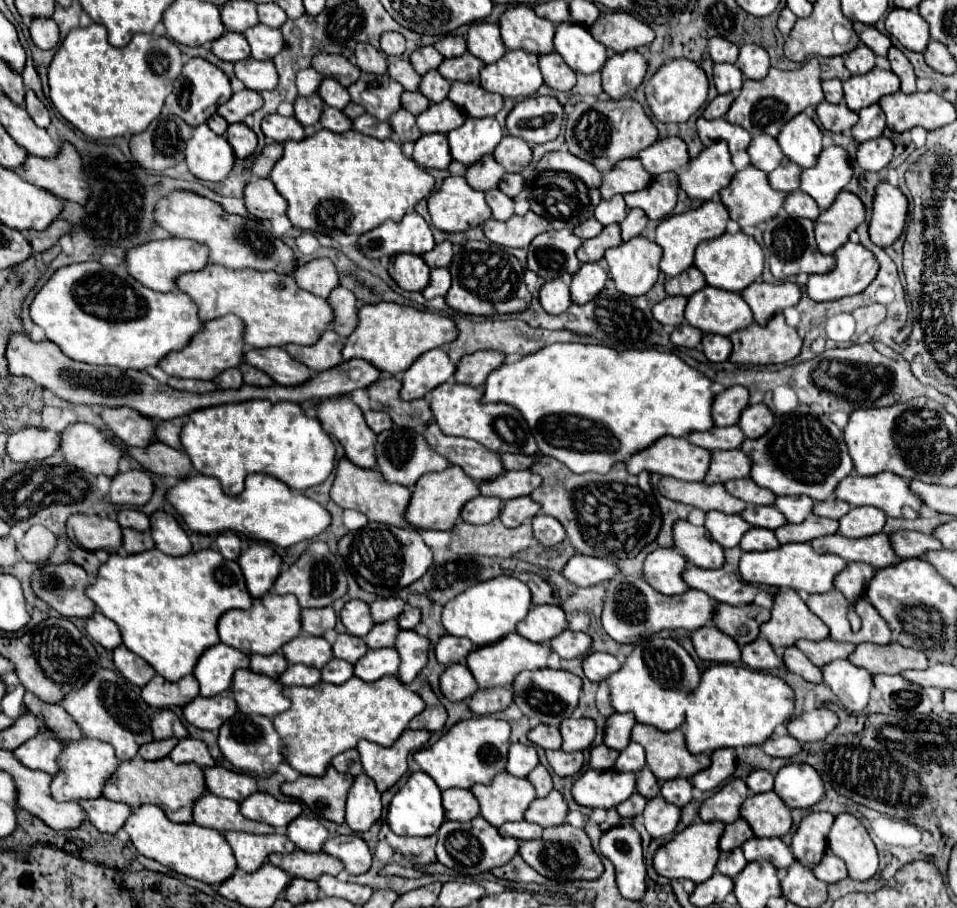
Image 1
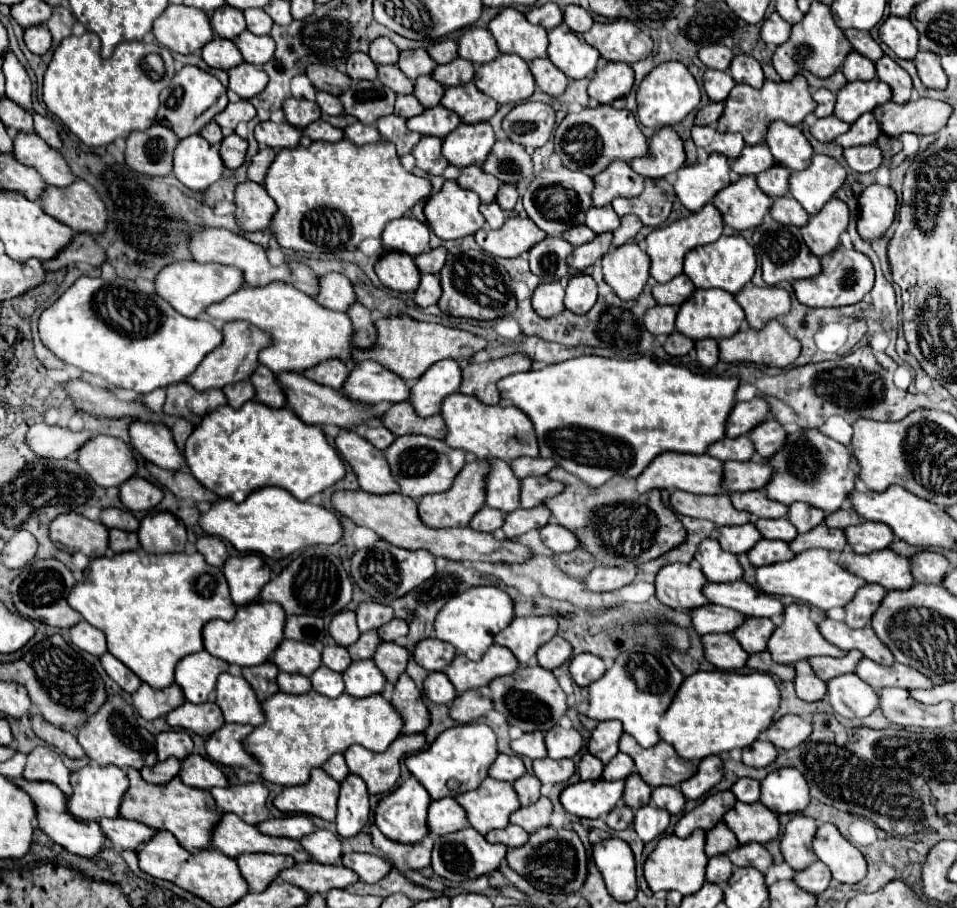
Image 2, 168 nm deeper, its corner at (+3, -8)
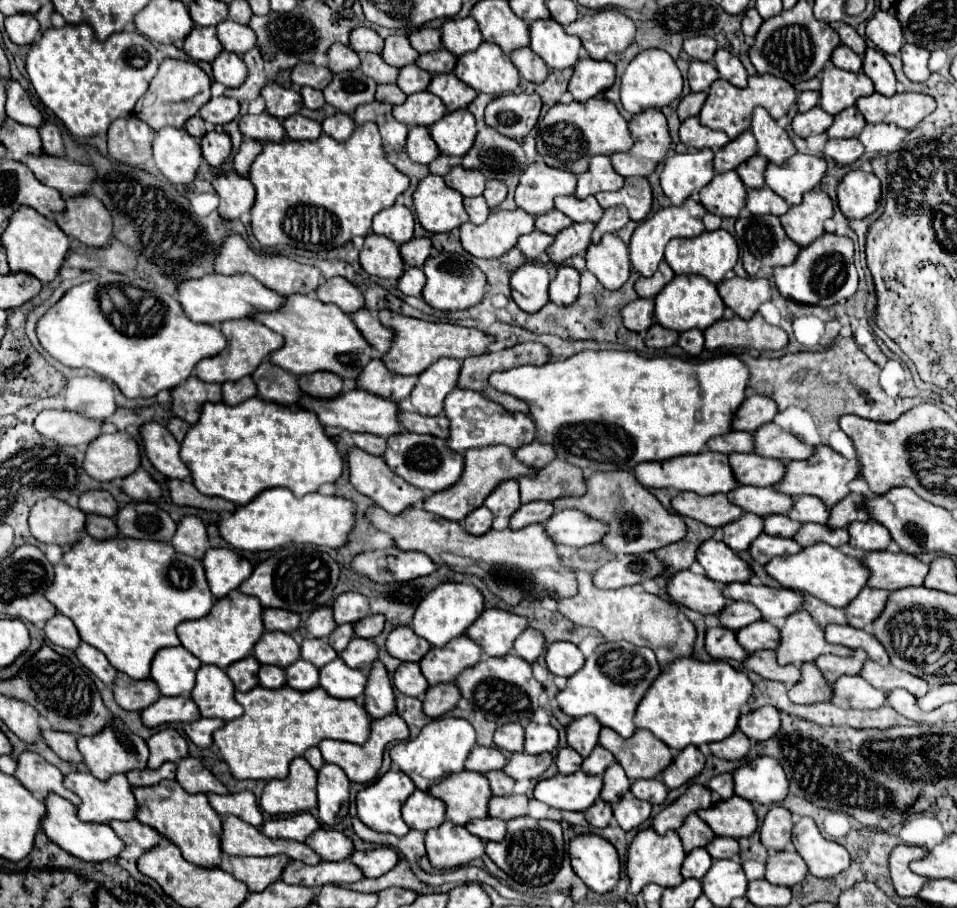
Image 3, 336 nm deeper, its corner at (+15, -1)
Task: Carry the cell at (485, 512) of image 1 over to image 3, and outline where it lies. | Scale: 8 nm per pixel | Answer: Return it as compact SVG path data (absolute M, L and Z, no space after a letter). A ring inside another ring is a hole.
M486 506L472 510L470 516L464 518L464 528L474 536L486 534L492 528L492 512Z

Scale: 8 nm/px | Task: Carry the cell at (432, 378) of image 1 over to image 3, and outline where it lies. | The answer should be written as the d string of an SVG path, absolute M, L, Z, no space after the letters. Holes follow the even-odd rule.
M444 358L418 376L418 384L410 396L418 414L440 416L444 412L444 398L456 388L460 368L460 360Z

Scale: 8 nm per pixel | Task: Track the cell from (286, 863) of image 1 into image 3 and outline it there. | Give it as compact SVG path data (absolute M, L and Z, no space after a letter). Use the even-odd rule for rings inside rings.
M292 860L284 870L282 880L286 884L300 884L300 886L326 886L326 884L350 884L362 880L362 870L352 864L350 860L342 862L320 862L316 866L300 864Z

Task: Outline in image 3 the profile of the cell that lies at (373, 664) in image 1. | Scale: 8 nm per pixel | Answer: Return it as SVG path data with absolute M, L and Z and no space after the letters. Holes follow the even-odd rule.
M340 658L320 668L318 686L324 688L334 698L356 700L364 694L364 684L366 684L366 676L360 670L352 670L344 666Z

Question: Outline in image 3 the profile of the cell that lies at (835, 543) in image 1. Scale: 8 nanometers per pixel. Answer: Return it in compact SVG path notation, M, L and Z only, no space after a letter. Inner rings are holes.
M868 552L862 562L870 568L872 576L868 580L870 588L884 588L884 590L900 590L908 586L922 586L928 574L928 564L920 562L912 554L892 554L884 552Z

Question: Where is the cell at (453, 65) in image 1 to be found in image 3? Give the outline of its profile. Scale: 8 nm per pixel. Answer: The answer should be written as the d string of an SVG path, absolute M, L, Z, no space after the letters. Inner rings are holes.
M440 48L440 50L434 50L434 52L420 54L416 58L416 64L420 68L424 68L426 72L430 72L430 74L436 74L436 72L452 72L454 66L456 66L456 56L452 52L448 52L446 48Z

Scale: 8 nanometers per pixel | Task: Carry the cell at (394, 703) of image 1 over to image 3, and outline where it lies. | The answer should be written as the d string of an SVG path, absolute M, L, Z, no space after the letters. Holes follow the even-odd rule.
M256 686L250 692L236 692L234 698L244 708L244 714L232 722L226 722L220 730L216 730L212 740L220 752L220 758L228 764L228 768L236 780L284 778L288 774L290 760L302 756L310 746L318 746L320 740L324 740L324 738L364 744L366 738L370 736L370 716L364 710L364 706L358 704L356 700L336 700L336 698L328 696L322 688L312 688L308 692L296 692L290 686L282 686L276 690Z

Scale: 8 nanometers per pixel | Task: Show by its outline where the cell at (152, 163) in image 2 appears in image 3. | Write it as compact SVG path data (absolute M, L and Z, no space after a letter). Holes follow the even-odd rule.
M136 116L118 118L108 128L108 152L118 162L142 166L152 156L154 130Z

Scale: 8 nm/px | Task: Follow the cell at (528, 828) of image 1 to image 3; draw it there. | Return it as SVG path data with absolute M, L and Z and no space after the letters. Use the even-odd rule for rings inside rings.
M482 818L482 820L470 820L466 824L468 832L478 836L484 842L500 842L506 836L506 822L496 820L496 818Z

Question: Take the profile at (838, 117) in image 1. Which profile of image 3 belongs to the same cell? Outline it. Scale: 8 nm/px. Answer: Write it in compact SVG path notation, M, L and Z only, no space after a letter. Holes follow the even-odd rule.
M816 106L804 114L796 114L792 120L792 130L800 138L808 138L812 134L826 132L830 128L832 120L834 118L828 112L824 112L820 106Z

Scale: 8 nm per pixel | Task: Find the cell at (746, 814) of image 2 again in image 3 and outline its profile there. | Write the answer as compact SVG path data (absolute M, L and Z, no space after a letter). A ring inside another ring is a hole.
M740 796L720 800L696 814L712 828L716 836L744 838L752 836L758 828L758 818L754 814L752 804Z

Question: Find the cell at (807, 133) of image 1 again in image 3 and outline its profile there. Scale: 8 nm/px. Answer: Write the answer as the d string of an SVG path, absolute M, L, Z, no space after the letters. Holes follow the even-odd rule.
M754 108L752 112L752 134L758 142L758 154L772 164L784 164L784 160L796 154L786 130L780 128L764 108Z

